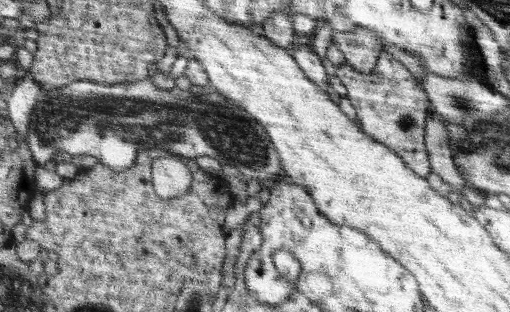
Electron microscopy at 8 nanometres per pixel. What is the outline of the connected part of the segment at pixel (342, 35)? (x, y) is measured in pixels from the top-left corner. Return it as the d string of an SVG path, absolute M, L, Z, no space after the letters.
M357 26L351 31L333 31L334 46L345 56L345 62L362 74L370 74L382 50L385 41L372 30Z

